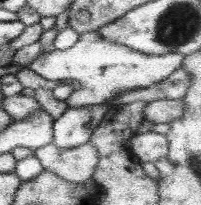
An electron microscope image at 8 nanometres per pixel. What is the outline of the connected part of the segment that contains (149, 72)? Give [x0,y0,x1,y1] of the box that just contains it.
[28,30,184,108]

